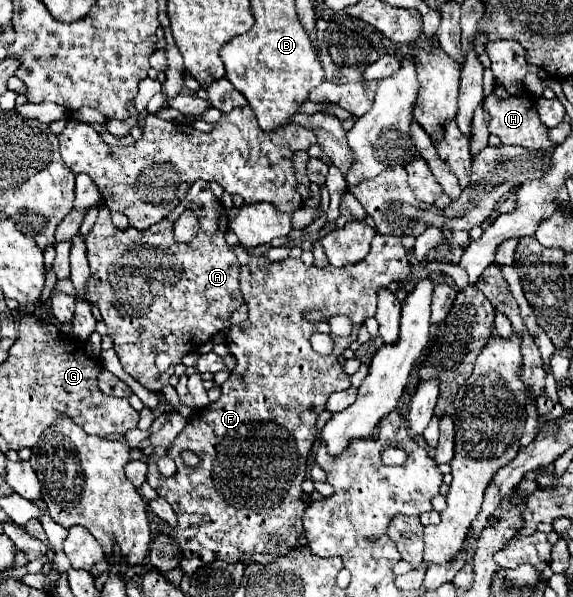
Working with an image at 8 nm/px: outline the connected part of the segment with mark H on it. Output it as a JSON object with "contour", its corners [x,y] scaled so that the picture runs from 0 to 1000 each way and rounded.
{"contour":[[[867,67],[846,77],[846,87],[857,97],[857,117],[864,127],[864,147],[843,168],[843,184],[853,191],[853,224],[864,224],[881,241],[902,241],[923,251],[965,251],[965,238],[958,235],[958,214],[944,204],[934,168],[927,154],[913,144],[913,131],[923,121],[923,107],[916,104],[916,84],[906,70],[895,67]]]}

